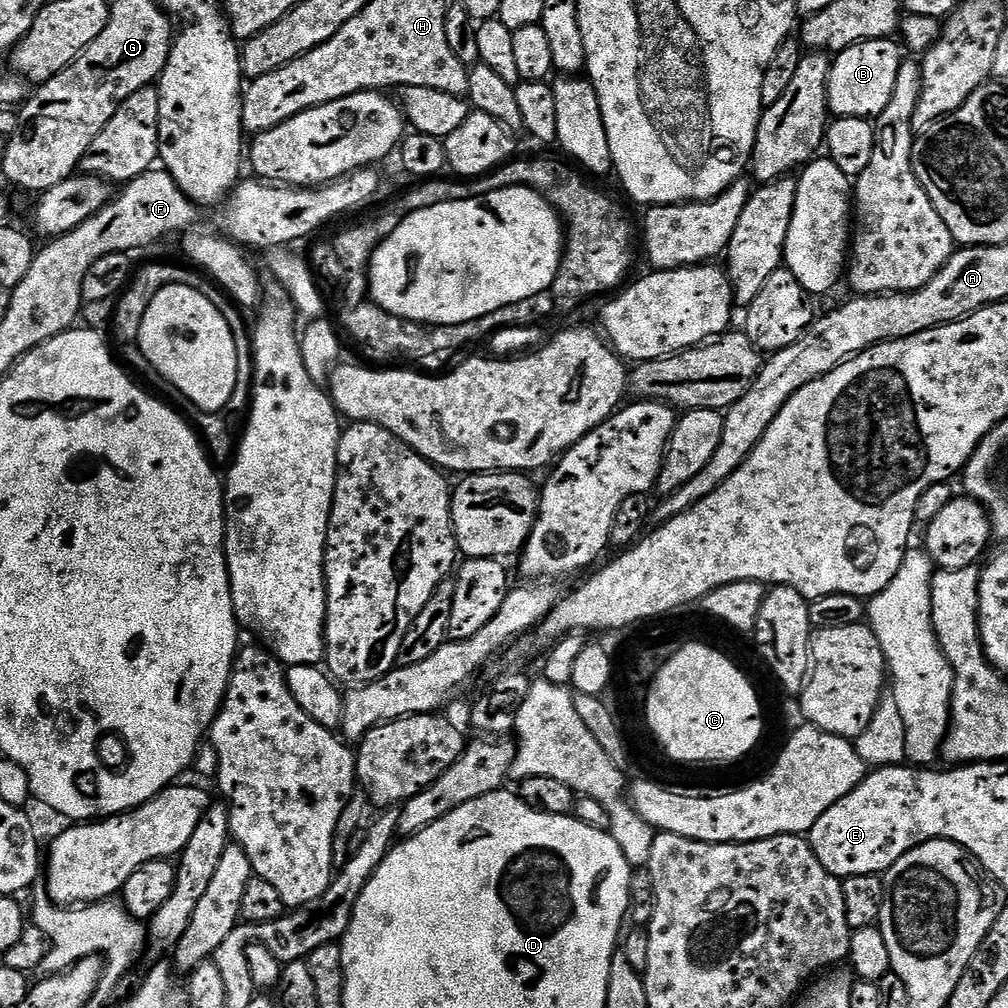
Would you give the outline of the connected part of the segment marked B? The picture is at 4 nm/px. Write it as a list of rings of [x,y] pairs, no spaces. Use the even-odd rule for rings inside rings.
[[[895,39],[864,40],[846,50],[835,53],[832,70],[828,75],[828,110],[833,117],[853,116],[867,120],[886,110],[894,81],[902,63],[902,48]]]

